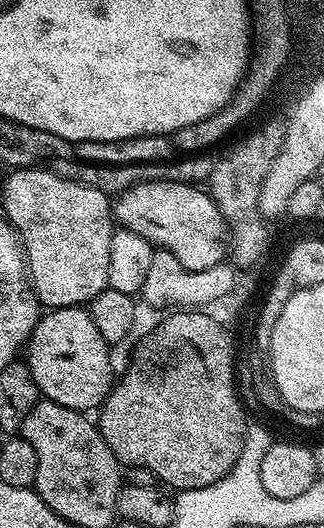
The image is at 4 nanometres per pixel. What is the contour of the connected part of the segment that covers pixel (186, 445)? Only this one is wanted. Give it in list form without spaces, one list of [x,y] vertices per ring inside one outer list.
[[[172,310],[165,316],[168,317],[153,330],[152,336],[145,338],[144,345],[137,350],[136,361],[129,366],[128,373],[121,380],[119,377],[113,383],[111,392],[108,393],[98,409],[98,415],[100,415],[98,427],[106,446],[110,446],[110,450],[116,455],[121,465],[128,468],[150,470],[156,475],[157,481],[161,485],[172,490],[210,486],[223,478],[234,466],[234,462],[238,462],[238,454],[242,454],[242,446],[244,445],[246,409],[244,404],[241,403],[240,394],[237,392],[237,349],[234,347],[234,340],[229,329],[219,325],[218,322],[214,322],[204,310]]]

